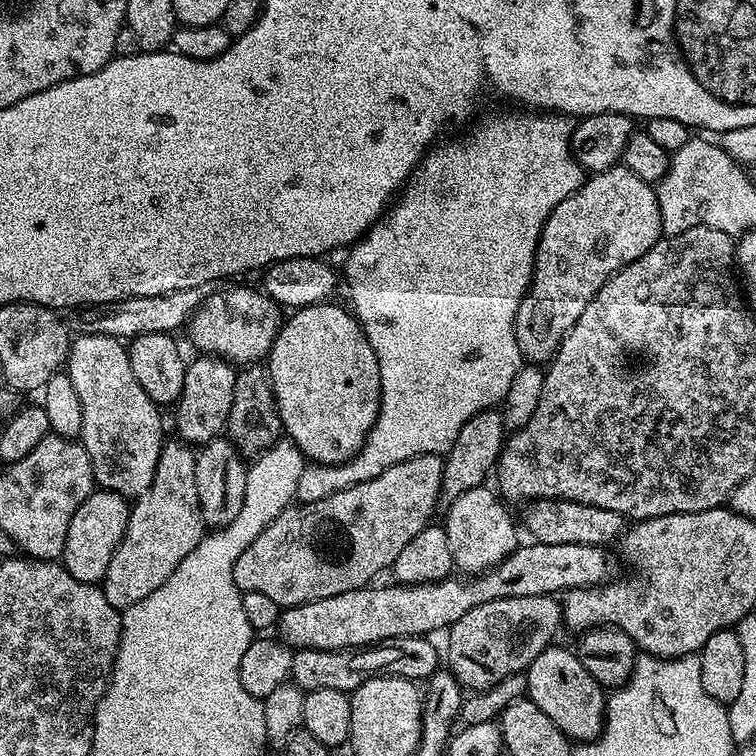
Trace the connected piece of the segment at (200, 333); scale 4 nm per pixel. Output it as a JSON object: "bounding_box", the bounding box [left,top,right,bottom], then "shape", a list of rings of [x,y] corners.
{"bounding_box":[186,288,282,366],"shape":[[[224,288],[221,292],[209,291],[196,308],[191,320],[186,325],[186,333],[200,354],[220,356],[236,366],[247,366],[263,361],[274,346],[274,338],[280,333],[282,323],[281,305],[269,298],[267,292],[256,288]]]}

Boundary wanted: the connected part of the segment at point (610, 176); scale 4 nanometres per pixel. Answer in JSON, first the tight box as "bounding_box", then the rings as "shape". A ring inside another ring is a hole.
{"bounding_box":[516,166,661,366],"shape":[[[623,166],[589,175],[579,190],[570,194],[570,198],[558,202],[550,218],[546,218],[546,226],[536,247],[532,285],[521,298],[516,315],[516,341],[521,357],[537,366],[547,365],[574,322],[582,318],[582,310],[586,310],[609,276],[642,258],[642,254],[646,254],[646,250],[650,250],[661,239],[659,204],[653,185],[642,182],[638,174],[630,174],[630,170]]]}

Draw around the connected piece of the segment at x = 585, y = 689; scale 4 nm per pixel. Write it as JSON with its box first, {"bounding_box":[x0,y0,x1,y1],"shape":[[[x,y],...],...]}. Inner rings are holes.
{"bounding_box":[526,646,606,742],"shape":[[[550,646],[546,650],[542,650],[542,654],[538,654],[538,658],[534,658],[534,662],[530,662],[530,666],[526,670],[527,699],[532,700],[534,706],[538,706],[538,710],[542,710],[542,714],[546,714],[546,718],[550,718],[550,722],[554,722],[554,726],[558,726],[558,730],[562,730],[569,740],[573,742],[599,740],[606,719],[606,690],[594,679],[590,670],[586,670],[586,666],[576,657],[576,653],[571,647],[556,647]]]}

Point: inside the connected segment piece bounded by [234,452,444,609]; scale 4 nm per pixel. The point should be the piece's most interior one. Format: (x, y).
(323, 547)

